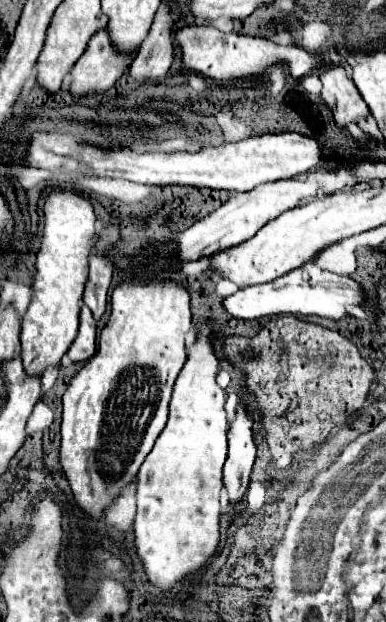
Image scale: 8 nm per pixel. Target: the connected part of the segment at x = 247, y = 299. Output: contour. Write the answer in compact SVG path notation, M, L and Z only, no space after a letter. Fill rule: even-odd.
M307 262L303 266L299 266L297 270L291 270L289 274L267 282L267 284L255 284L255 286L247 286L239 292L235 292L233 296L225 298L225 308L233 318L243 318L243 320L255 320L261 316L269 316L269 314L293 314L293 316L321 316L321 318L331 318L331 320L341 320L347 318L347 304L353 306L363 306L365 304L365 296L361 286L347 278L347 276L339 276L339 274L331 274L321 270L319 266L315 266L313 262Z

